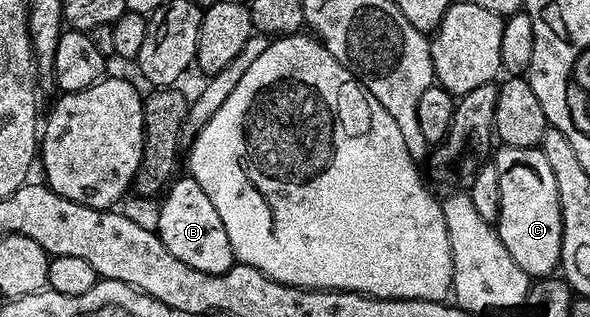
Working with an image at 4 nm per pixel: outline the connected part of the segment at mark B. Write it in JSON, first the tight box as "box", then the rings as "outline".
{"box":[154,174,234,274],"outline":[[[184,174],[181,180],[180,177],[173,179],[160,202],[160,213],[156,216],[154,228],[174,258],[206,274],[222,274],[232,268],[234,257],[230,238],[226,238],[226,226],[222,226],[222,218],[218,218],[214,202],[206,198],[206,190],[202,190],[202,186],[198,186],[191,175]]]}

